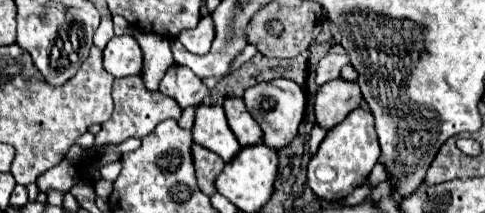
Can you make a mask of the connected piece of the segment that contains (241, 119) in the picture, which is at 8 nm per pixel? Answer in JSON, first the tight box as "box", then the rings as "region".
{"box":[224,98,262,146],"region":[[[226,98],[224,100],[224,110],[226,110],[228,124],[230,124],[232,132],[236,134],[240,146],[252,146],[252,144],[260,142],[260,138],[262,138],[260,126],[248,114],[242,98]]]}

